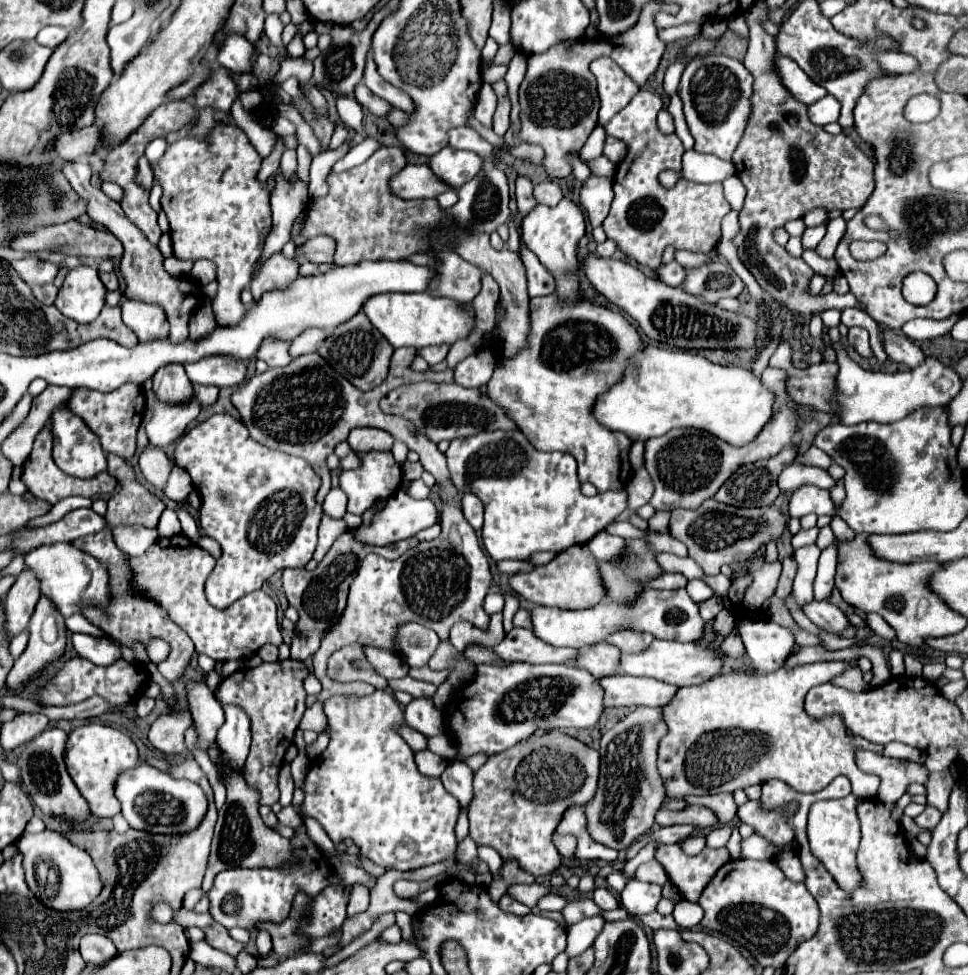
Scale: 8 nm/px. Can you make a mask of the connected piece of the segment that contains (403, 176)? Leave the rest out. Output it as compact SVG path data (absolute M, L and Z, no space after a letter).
M406 165L392 177L392 189L402 199L430 199L448 191L450 185L438 179L428 165Z

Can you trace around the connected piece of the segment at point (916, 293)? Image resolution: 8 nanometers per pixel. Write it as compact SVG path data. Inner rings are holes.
M914 271L914 273L904 277L902 295L908 303L928 305L936 295L936 283L932 281L930 275L926 275L922 271Z

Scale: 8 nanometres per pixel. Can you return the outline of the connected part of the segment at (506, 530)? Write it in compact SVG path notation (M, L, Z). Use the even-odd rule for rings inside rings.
M482 431L472 437L454 439L446 451L448 471L458 493L474 493L484 503L482 543L494 561L502 559L528 559L536 551L564 551L572 545L590 541L596 533L604 531L628 507L626 487L618 491L598 493L586 497L580 491L576 475L576 459L568 453L538 453L526 441L522 431Z

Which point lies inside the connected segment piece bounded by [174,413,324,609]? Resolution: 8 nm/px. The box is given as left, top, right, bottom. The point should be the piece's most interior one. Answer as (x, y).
(243, 484)

